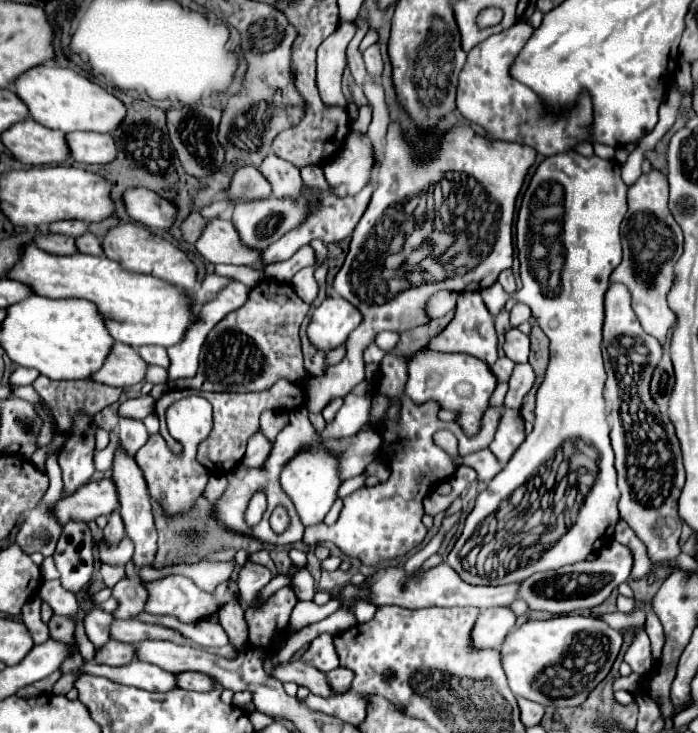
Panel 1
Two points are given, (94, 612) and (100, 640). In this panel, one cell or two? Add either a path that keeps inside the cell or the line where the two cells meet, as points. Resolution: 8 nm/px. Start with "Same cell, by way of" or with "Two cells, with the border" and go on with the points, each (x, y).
Same cell, by way of (94, 629)

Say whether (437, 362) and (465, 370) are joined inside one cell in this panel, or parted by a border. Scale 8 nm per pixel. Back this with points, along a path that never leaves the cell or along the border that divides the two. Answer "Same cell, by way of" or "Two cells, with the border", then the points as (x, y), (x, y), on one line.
Same cell, by way of (451, 363)

